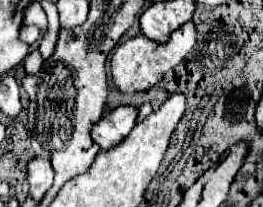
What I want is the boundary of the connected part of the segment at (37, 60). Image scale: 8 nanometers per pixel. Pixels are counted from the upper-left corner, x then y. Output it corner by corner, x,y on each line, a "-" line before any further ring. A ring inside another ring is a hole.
38,49
32,51
24,60
23,65
25,72
30,75
38,73
38,71
40,71
40,69
42,68
42,63
43,60

